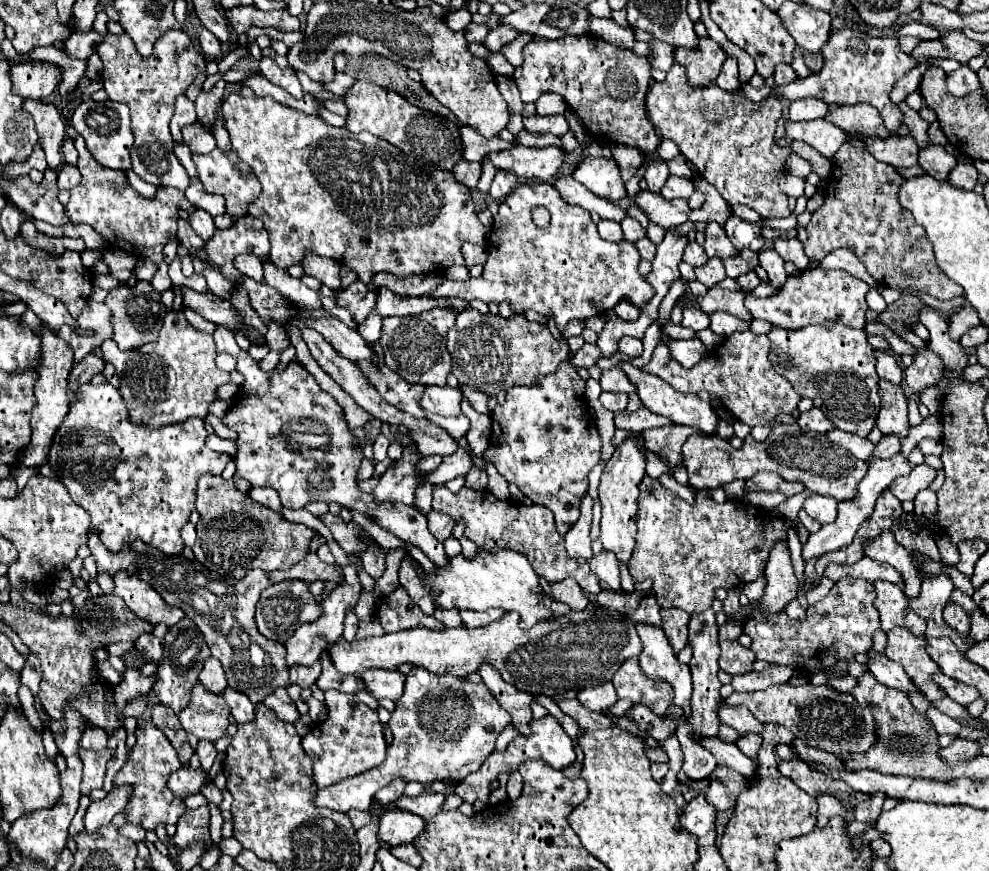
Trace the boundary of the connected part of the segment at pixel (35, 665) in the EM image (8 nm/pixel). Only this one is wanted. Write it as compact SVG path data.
M30 654L24 670L20 672L20 680L22 680L22 684L26 684L32 690L32 694L38 694L38 684L42 680L40 676L42 676L40 674L40 660L34 654Z

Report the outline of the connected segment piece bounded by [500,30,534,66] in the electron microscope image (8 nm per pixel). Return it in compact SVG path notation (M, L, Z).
M520 32L512 42L508 42L506 46L502 46L502 54L512 62L512 66L520 66L520 60L522 60L522 56L520 56L520 52L522 52L522 48L530 42L534 38L534 34L530 34L530 32Z

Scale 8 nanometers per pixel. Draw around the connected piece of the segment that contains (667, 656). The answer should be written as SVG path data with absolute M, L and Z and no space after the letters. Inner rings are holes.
M636 624L636 632L642 640L640 666L642 672L650 678L668 680L674 686L674 704L684 708L684 714L690 714L690 694L692 694L692 674L688 664L680 664L668 638L658 626L640 626Z

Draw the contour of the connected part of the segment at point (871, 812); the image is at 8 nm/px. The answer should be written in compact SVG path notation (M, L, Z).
M872 794L870 800L864 800L864 802L858 802L854 806L854 818L856 820L862 820L864 824L874 824L882 812L882 802L884 802L884 794Z

